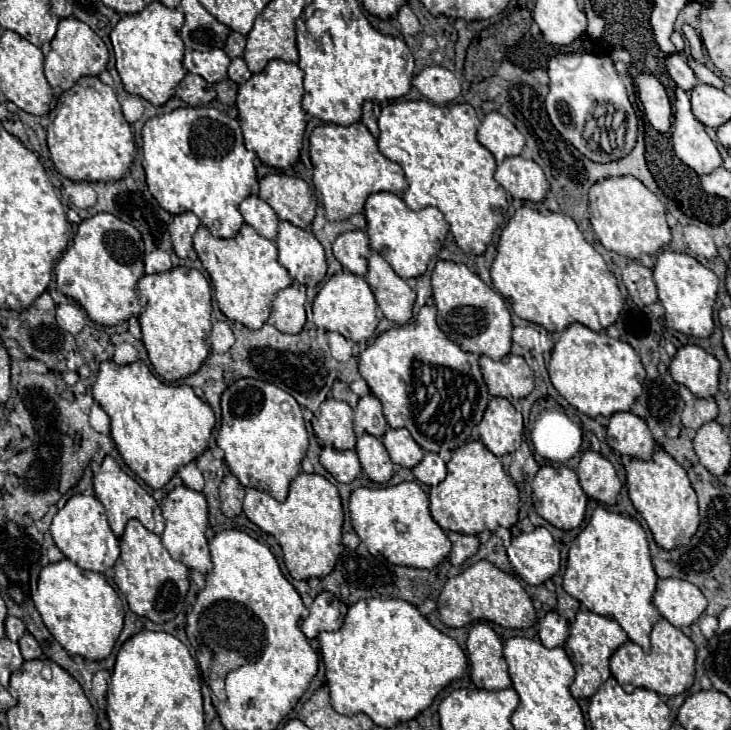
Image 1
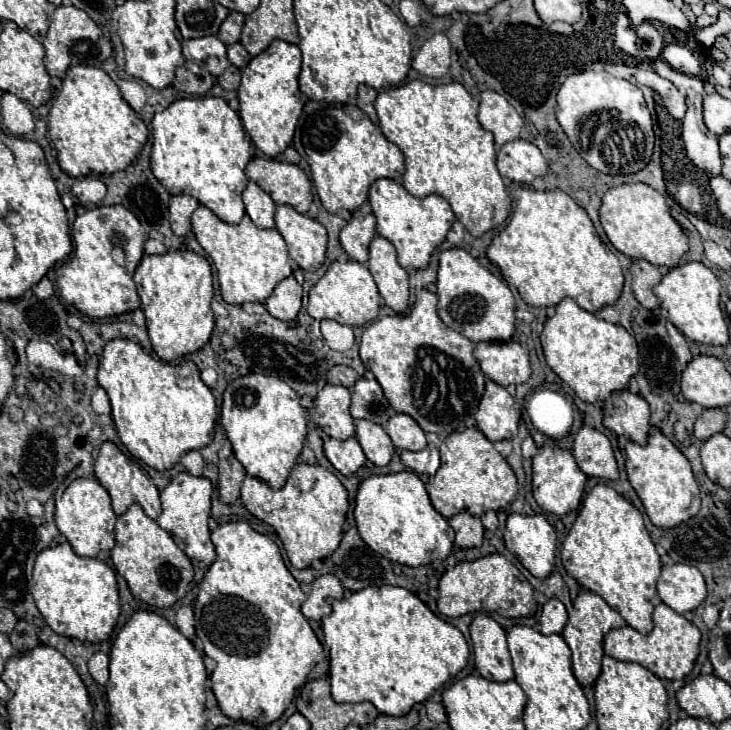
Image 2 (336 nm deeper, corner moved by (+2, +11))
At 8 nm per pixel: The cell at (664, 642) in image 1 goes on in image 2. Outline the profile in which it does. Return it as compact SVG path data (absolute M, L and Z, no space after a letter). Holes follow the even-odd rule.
M660 603L653 611L652 633L642 635L632 627L620 627L612 629L604 635L604 653L618 659L618 661L630 661L646 667L660 679L684 679L698 657L698 645L700 645L700 631L696 625L692 625L686 617L672 611L668 605Z

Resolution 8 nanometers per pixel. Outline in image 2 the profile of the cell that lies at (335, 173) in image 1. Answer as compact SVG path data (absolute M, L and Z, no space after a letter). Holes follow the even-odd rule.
M326 105L306 117L302 125L302 143L308 155L312 183L322 207L330 213L336 213L338 209L356 211L368 199L368 189L376 179L388 177L398 183L402 181L402 151L386 141L380 127L356 105Z

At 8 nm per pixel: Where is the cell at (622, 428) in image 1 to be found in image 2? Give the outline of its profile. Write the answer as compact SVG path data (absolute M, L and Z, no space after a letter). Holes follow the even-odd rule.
M628 389L612 393L604 403L604 427L630 441L646 445L650 431L648 403Z

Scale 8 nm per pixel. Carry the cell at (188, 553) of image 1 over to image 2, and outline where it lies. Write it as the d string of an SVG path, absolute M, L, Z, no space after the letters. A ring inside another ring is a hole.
M182 471L176 477L172 477L172 481L168 483L166 489L160 491L162 513L158 517L158 525L182 543L182 551L190 559L204 561L206 565L210 565L216 557L214 545L210 541L210 529L208 529L210 495L212 495L212 483L206 477L194 477L194 475Z

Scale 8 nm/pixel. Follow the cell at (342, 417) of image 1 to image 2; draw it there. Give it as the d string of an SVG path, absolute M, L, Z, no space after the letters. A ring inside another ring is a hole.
M324 385L318 391L316 407L311 410L313 422L334 439L350 439L354 435L354 419L350 415L350 393L342 385Z

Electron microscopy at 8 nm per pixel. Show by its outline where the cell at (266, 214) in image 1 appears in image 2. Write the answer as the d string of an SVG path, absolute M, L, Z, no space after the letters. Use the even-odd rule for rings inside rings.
M254 181L248 183L248 187L242 193L246 213L254 221L256 227L260 229L272 229L274 227L274 209L276 203L270 199L268 193L264 193Z

